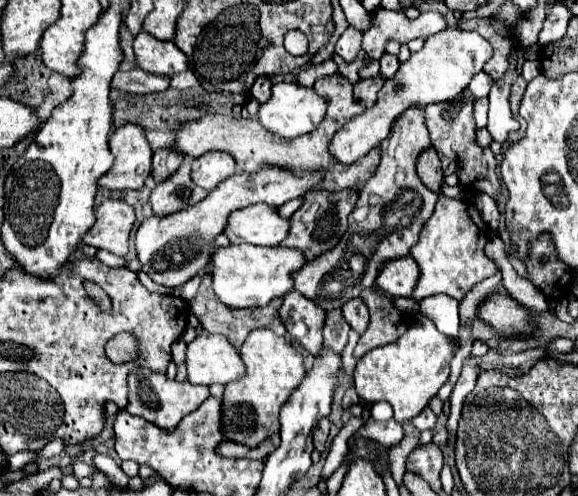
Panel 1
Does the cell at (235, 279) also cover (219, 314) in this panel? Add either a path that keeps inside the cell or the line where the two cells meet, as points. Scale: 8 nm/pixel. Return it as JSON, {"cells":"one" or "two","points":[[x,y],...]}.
{"cells":"two","points":[[207,270],[213,291],[220,299],[220,302],[223,302],[228,308],[239,310],[267,306],[268,303]]}

